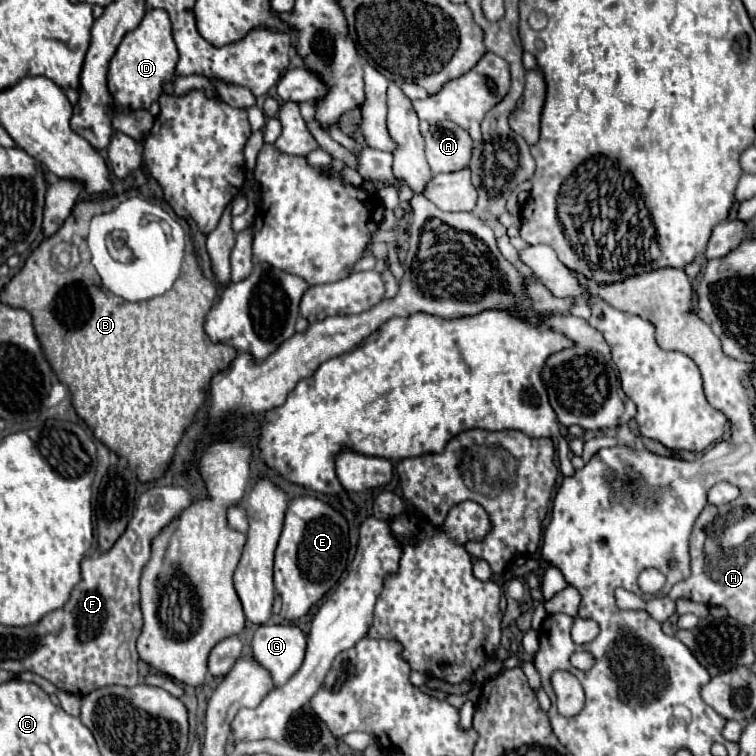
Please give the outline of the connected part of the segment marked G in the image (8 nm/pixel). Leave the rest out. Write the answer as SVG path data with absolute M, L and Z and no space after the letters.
M265 624L255 630L251 646L255 662L271 674L275 688L279 688L303 664L305 634L295 624Z

